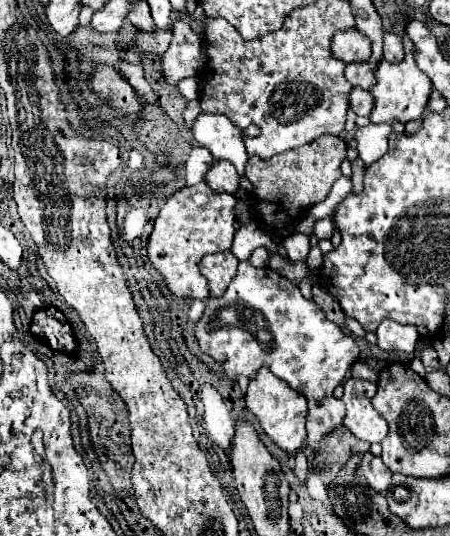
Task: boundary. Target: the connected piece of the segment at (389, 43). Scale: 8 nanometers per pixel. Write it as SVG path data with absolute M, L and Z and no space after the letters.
M384 32L384 58L394 64L402 62L402 58L404 58L402 36L398 36L394 32Z

